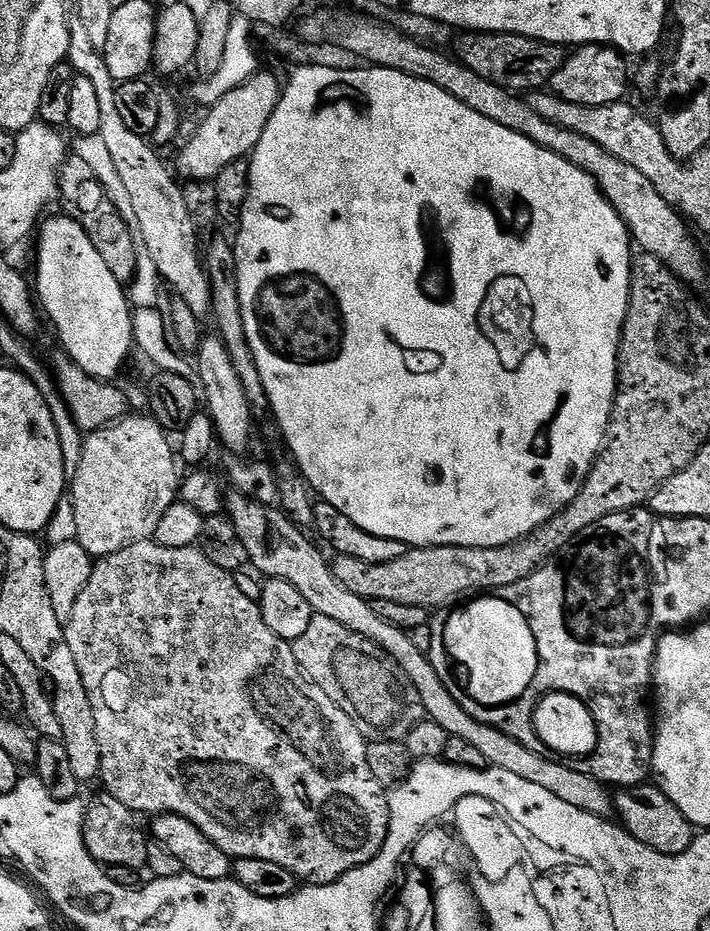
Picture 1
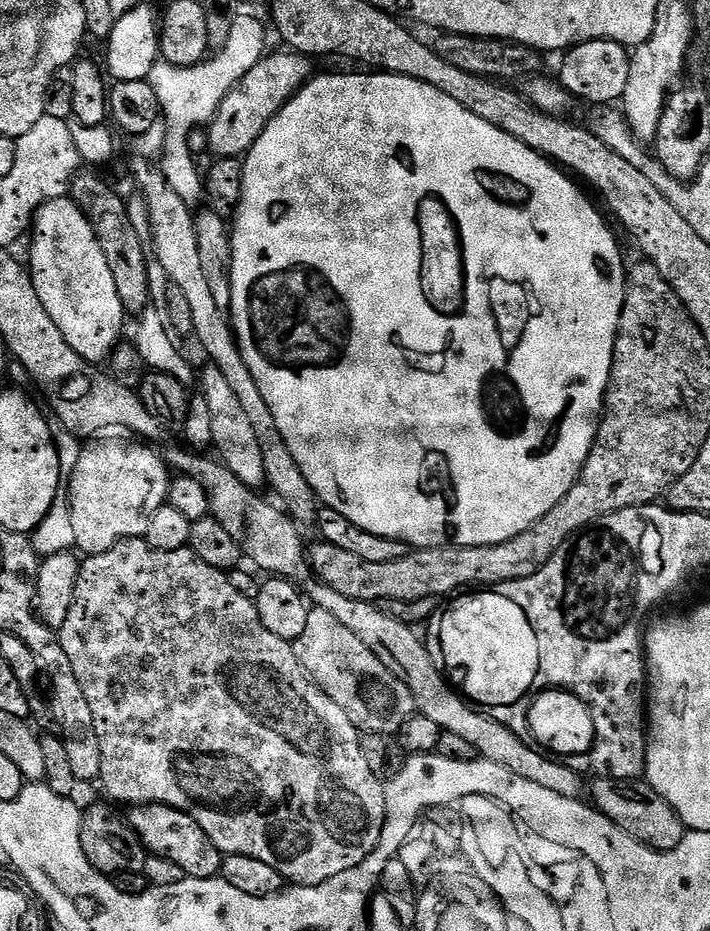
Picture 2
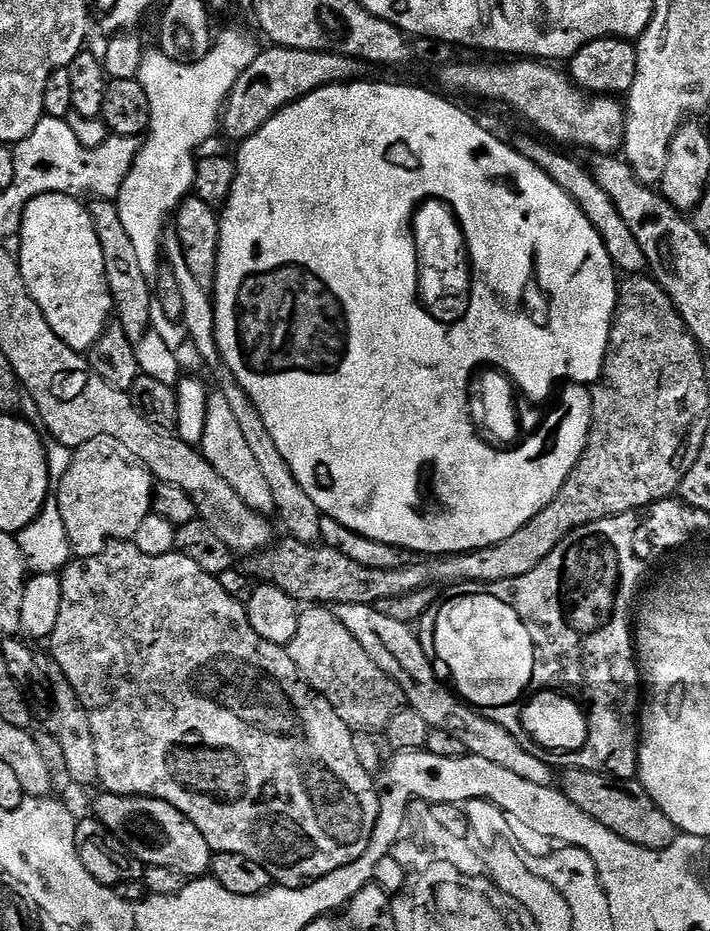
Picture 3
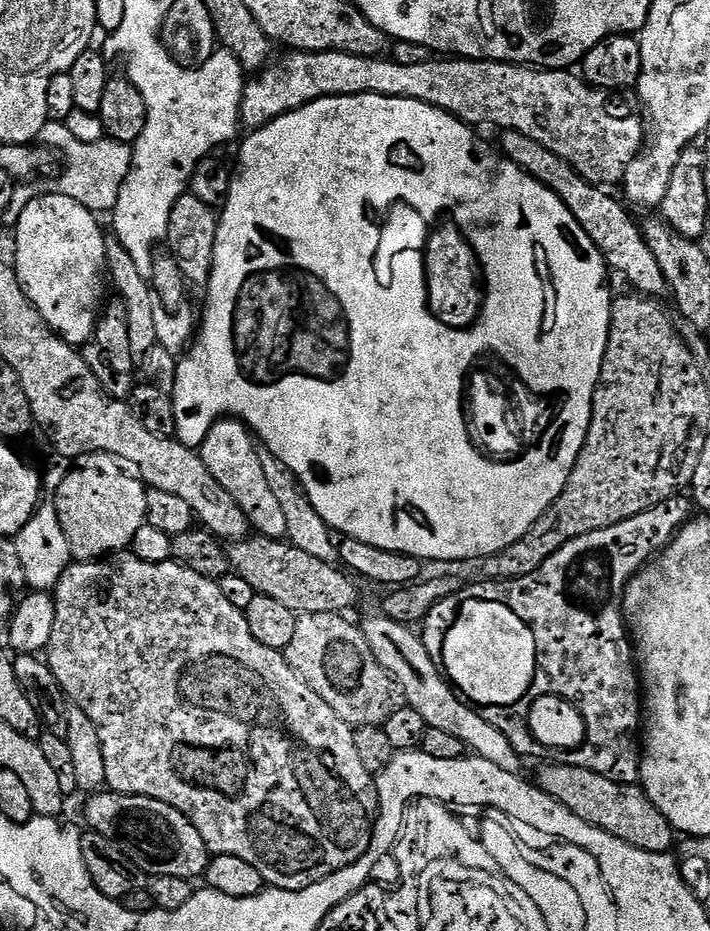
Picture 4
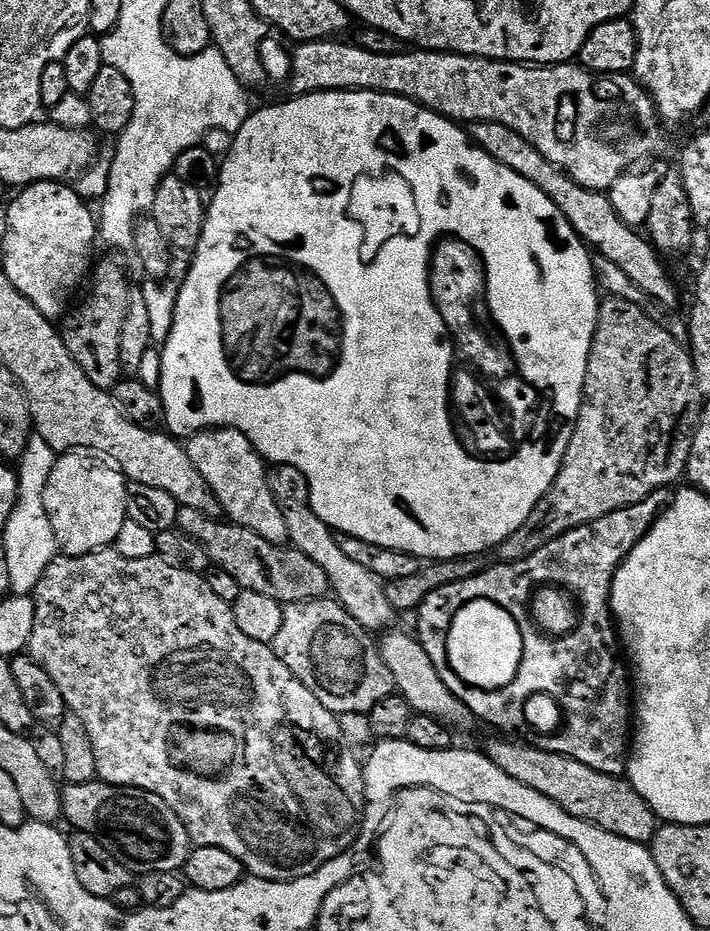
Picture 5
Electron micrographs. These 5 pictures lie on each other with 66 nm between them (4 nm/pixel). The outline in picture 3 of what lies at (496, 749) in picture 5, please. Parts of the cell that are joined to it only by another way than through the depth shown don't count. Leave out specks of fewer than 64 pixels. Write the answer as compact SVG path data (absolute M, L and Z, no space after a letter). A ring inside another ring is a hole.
M569 767L565 776L561 775L558 780L559 787L564 796L578 806L590 818L602 822L606 830L614 830L626 842L634 842L646 850L661 852L669 848L678 835L678 829L666 814L650 798L650 794L644 788L643 784L636 780L613 780L611 776L603 776L600 772L591 772L581 768Z

